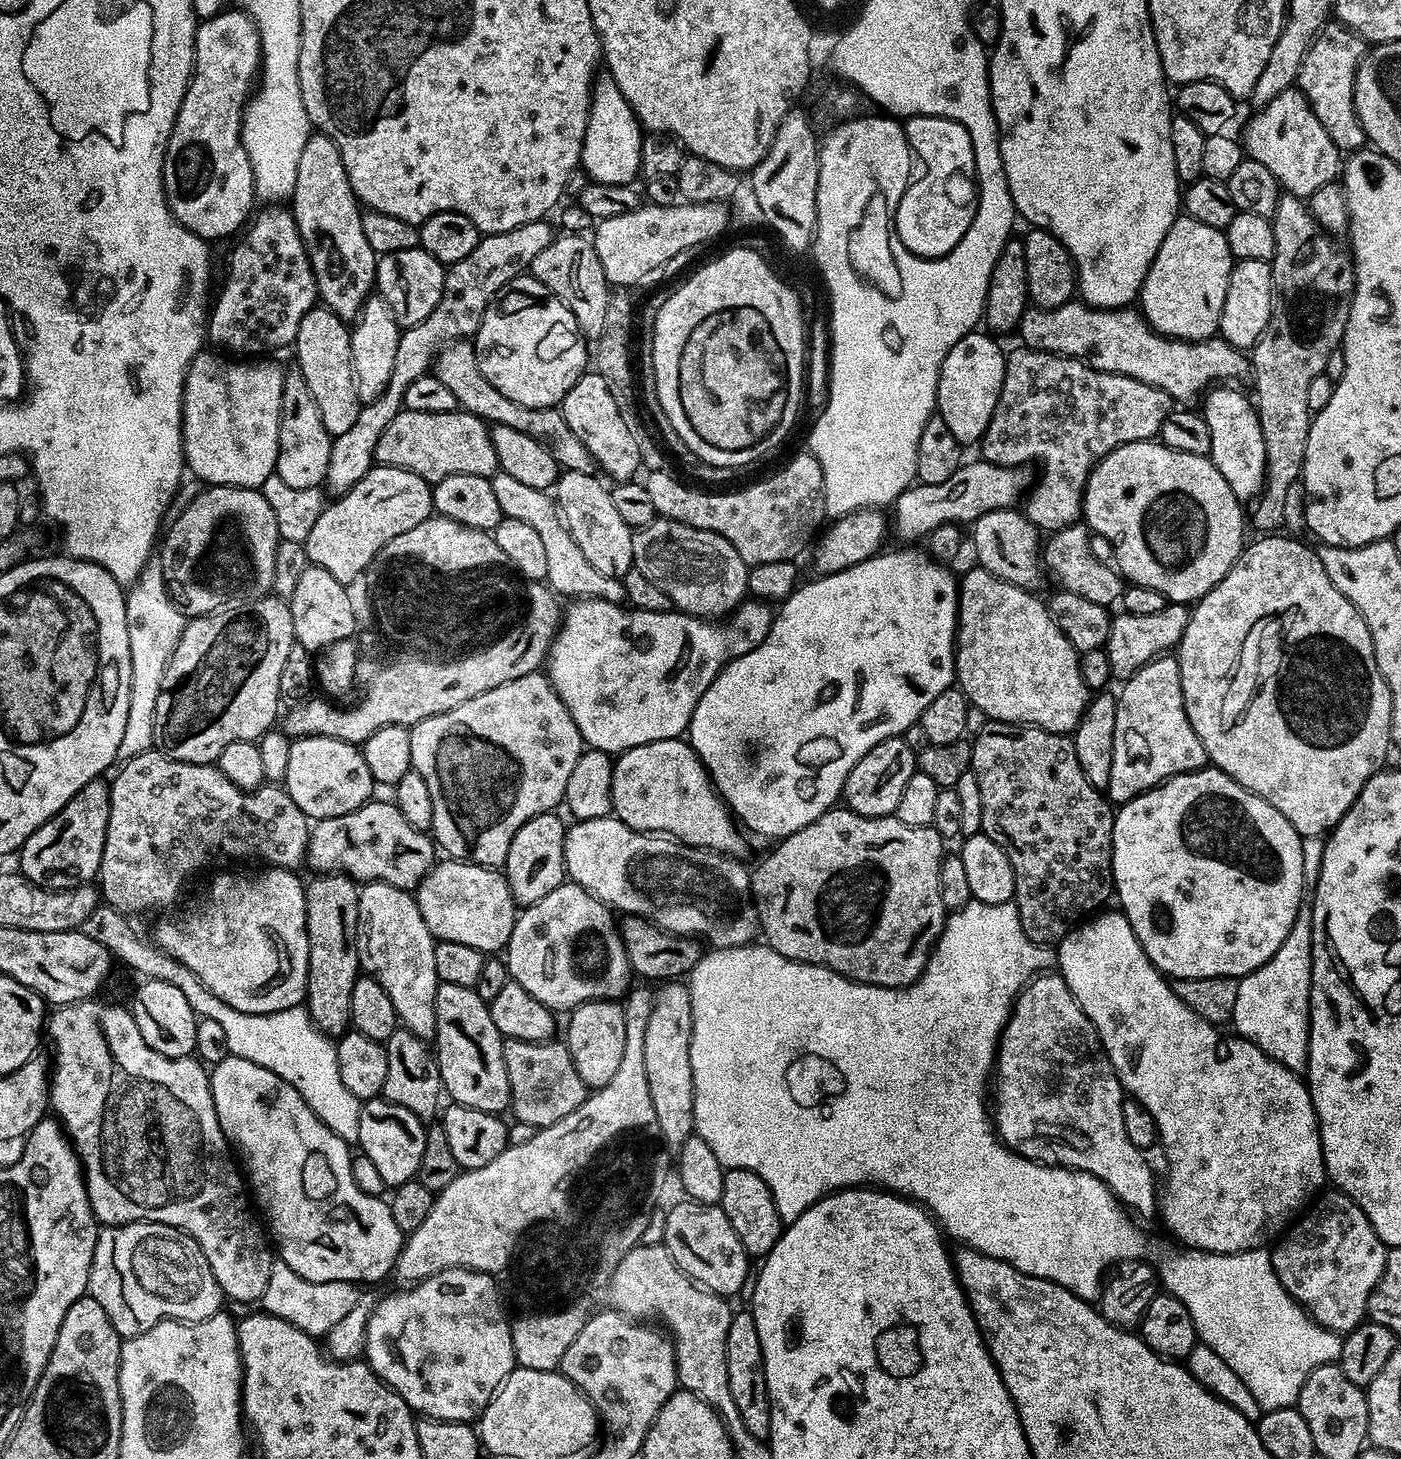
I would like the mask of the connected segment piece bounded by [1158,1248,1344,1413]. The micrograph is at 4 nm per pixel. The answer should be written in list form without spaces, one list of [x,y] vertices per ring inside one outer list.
[[[1264,1248],[1249,1252],[1218,1254],[1199,1250],[1180,1250],[1164,1256],[1158,1263],[1158,1280],[1167,1295],[1178,1298],[1190,1310],[1194,1318],[1199,1343],[1214,1350],[1238,1374],[1246,1384],[1261,1413],[1291,1408],[1296,1403],[1301,1386],[1319,1364],[1335,1364],[1340,1359],[1344,1336],[1332,1332],[1309,1316],[1308,1311],[1299,1304],[1282,1286],[1272,1265],[1272,1253]]]

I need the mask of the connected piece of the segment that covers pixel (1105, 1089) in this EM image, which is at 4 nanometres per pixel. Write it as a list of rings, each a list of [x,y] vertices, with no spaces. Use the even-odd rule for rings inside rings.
[[[1040,974],[1029,980],[1016,997],[1008,1025],[1000,1035],[994,1065],[994,1123],[1003,1144],[1011,1152],[1038,1164],[1094,1174],[1094,1178],[1106,1182],[1121,1204],[1134,1212],[1136,1208],[1137,1217],[1155,1217],[1158,1180],[1156,1184],[1151,1166],[1144,1161],[1139,1146],[1128,1137],[1128,1128],[1124,1125],[1124,1100],[1126,1093],[1118,1074],[1100,1045],[1090,1018],[1086,1018],[1074,994],[1070,994],[1070,986],[1066,986],[1059,974]]]

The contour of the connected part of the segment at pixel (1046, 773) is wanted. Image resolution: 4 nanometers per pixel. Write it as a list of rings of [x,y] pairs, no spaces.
[[[988,722],[985,723],[985,728],[981,730],[977,736],[974,736],[972,740],[972,767],[971,772],[978,778],[978,790],[982,794],[982,822],[980,823],[980,832],[983,835],[989,836],[994,842],[998,842],[998,846],[1002,846],[1002,850],[1006,854],[1006,858],[1010,858],[1010,866],[1014,870],[1014,890],[1016,891],[1014,897],[1014,903],[1018,910],[1018,918],[1022,922],[1022,930],[1026,934],[1026,938],[1030,938],[1030,942],[1035,944],[1042,944],[1045,946],[1056,946],[1059,945],[1060,941],[1063,940],[1065,934],[1072,931],[1077,924],[1081,923],[1085,918],[1091,917],[1097,910],[1103,909],[1104,904],[1108,899],[1113,899],[1114,896],[1114,885],[1112,882],[1112,831],[1114,830],[1114,822],[1116,821],[1114,815],[1114,808],[1111,803],[1106,799],[1105,793],[1090,783],[1086,778],[1086,774],[1082,774],[1082,766],[1078,766],[1078,754],[1076,753],[1076,745],[1073,737],[1068,734],[1061,734],[1058,732],[1047,732],[1041,728],[1033,728],[1027,724],[1002,724],[999,722]]]

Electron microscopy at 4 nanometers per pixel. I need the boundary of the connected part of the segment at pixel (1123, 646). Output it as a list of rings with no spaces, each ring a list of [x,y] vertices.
[[[1171,602],[1162,606],[1162,610],[1157,610],[1155,614],[1130,614],[1123,610],[1117,611],[1112,617],[1106,645],[1113,681],[1126,681],[1156,657],[1179,649],[1184,628],[1191,617],[1189,605]]]

